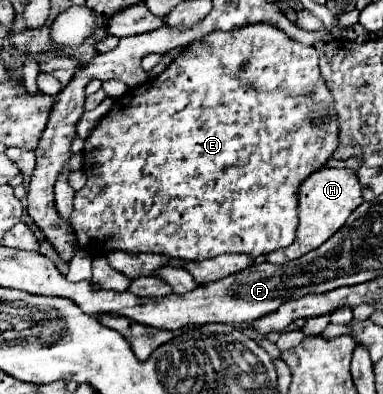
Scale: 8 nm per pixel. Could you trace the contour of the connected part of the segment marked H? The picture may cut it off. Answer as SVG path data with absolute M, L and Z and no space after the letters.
M320 169L316 173L312 173L300 187L300 225L296 231L296 239L290 247L284 247L280 251L274 251L270 255L266 255L268 263L274 265L282 265L286 261L292 261L296 257L302 257L304 253L320 247L322 243L326 243L350 217L350 213L362 205L362 187L358 183L358 175L354 169Z

